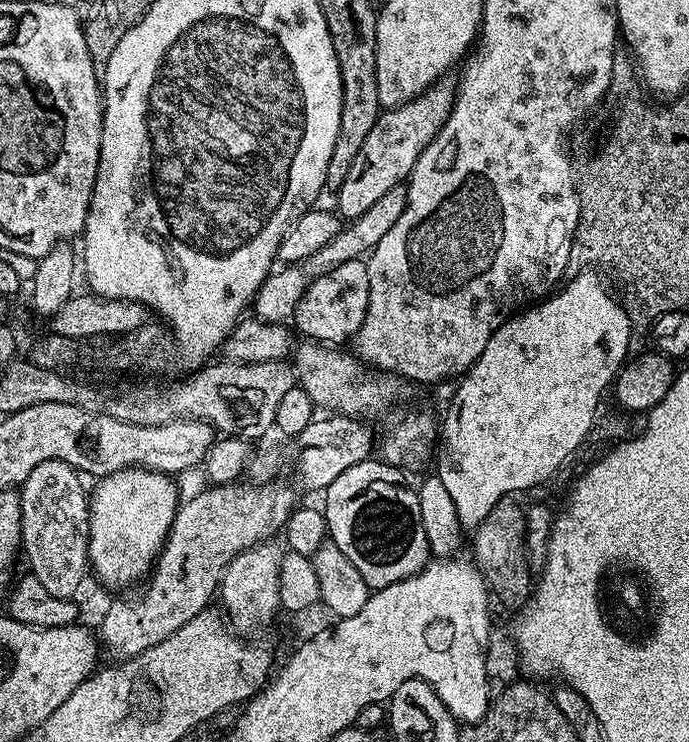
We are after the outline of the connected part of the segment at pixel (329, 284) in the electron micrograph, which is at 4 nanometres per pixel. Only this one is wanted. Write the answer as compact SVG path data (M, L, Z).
M363 259L342 262L326 274L314 278L302 294L296 307L294 328L301 337L329 346L343 345L343 340L351 341L362 326L370 298L370 278L368 266Z

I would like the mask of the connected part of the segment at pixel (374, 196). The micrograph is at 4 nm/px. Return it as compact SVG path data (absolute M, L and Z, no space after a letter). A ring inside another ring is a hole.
M441 78L421 96L415 96L397 108L381 111L378 122L374 122L370 134L366 134L366 142L362 142L362 150L358 150L358 155L346 174L346 182L342 182L335 193L335 207L345 221L351 222L366 214L366 210L370 210L370 206L374 206L374 202L378 202L386 190L390 190L390 186L407 181L422 150L426 150L438 130L442 130L455 100L456 88L453 81L451 84L448 78Z

